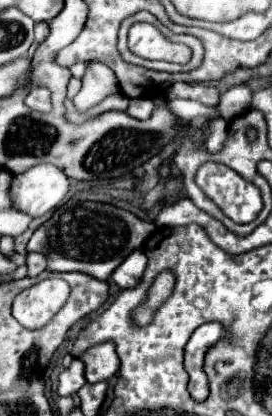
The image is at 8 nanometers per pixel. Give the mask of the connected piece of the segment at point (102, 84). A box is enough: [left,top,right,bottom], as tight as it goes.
[73,61,119,111]

